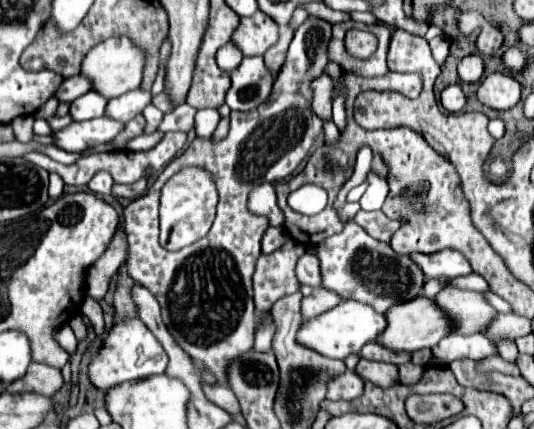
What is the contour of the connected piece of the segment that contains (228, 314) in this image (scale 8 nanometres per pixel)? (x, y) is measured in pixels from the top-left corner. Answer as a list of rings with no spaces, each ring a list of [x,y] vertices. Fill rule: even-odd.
[[[309,16],[295,30],[285,66],[275,78],[271,96],[253,112],[231,112],[231,128],[223,140],[213,142],[211,138],[195,136],[191,146],[171,160],[147,192],[129,202],[123,212],[131,278],[159,300],[163,322],[179,346],[215,374],[223,386],[227,384],[227,364],[231,358],[251,350],[255,338],[251,276],[255,272],[255,262],[261,256],[261,238],[269,228],[269,218],[249,212],[247,198],[257,184],[291,176],[323,130],[321,118],[311,110],[309,82],[323,74],[329,40],[331,24]],[[183,166],[203,166],[215,174],[219,190],[217,218],[203,240],[169,252],[159,244],[159,190]]]

